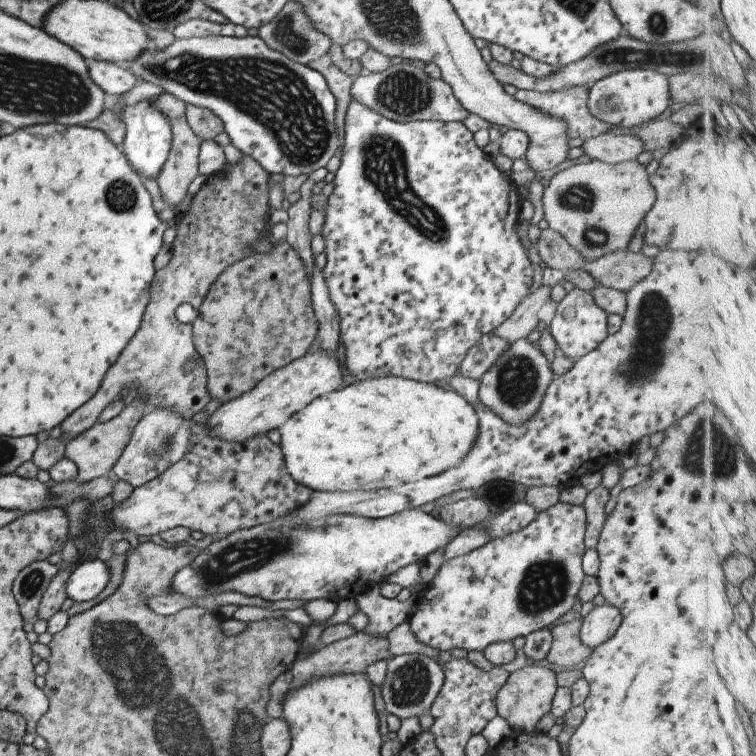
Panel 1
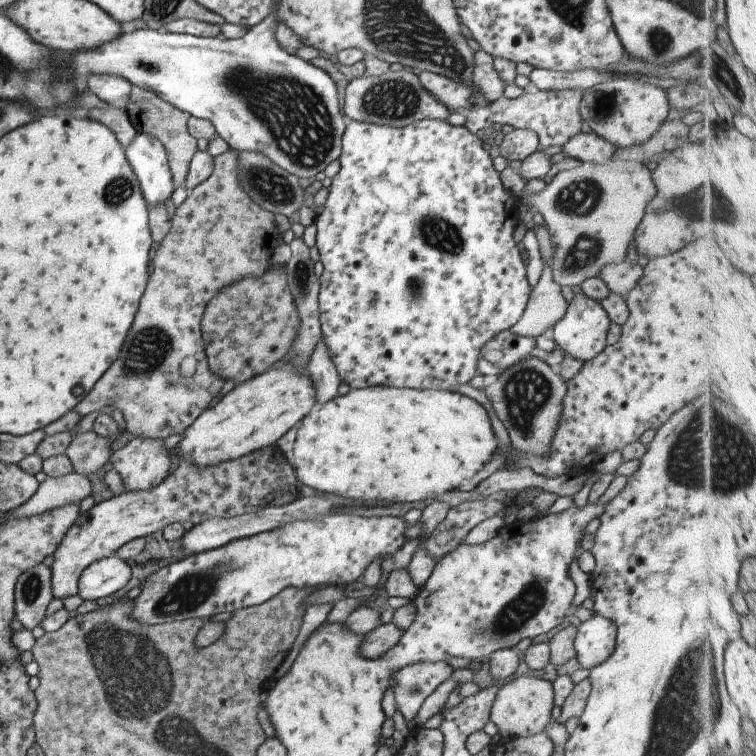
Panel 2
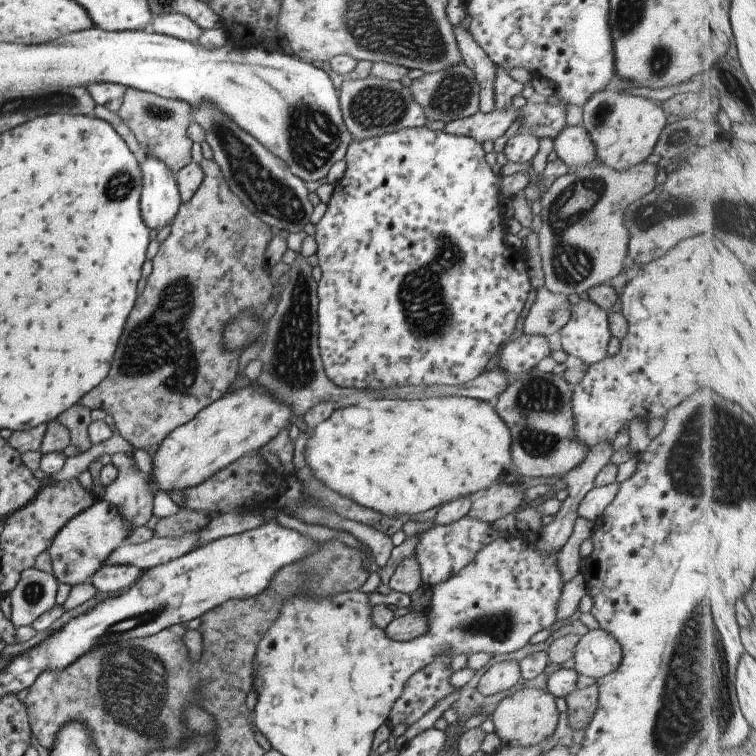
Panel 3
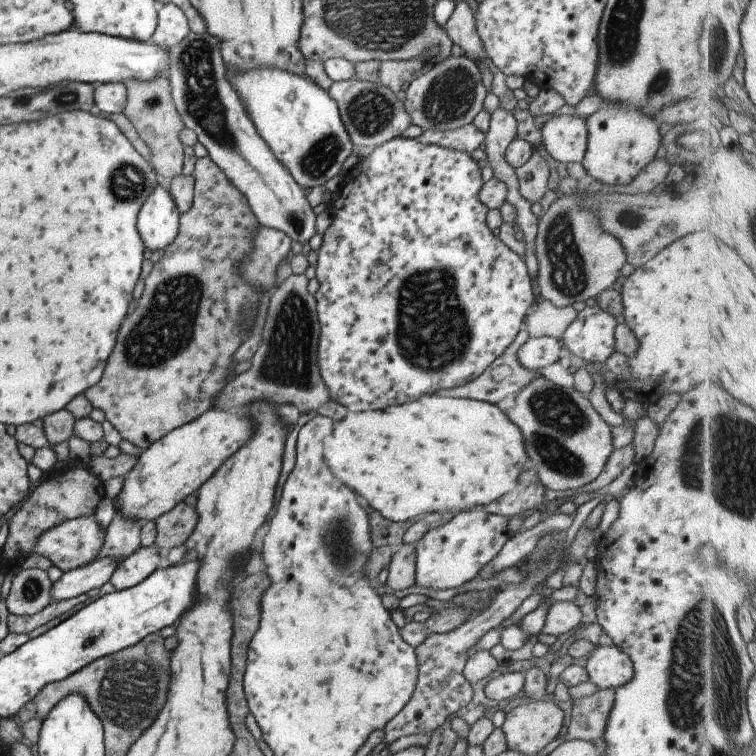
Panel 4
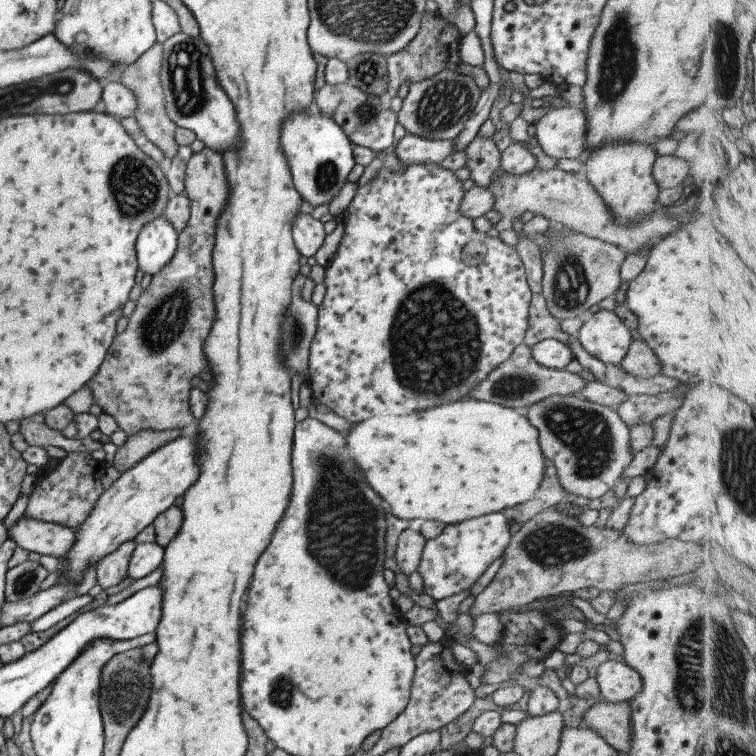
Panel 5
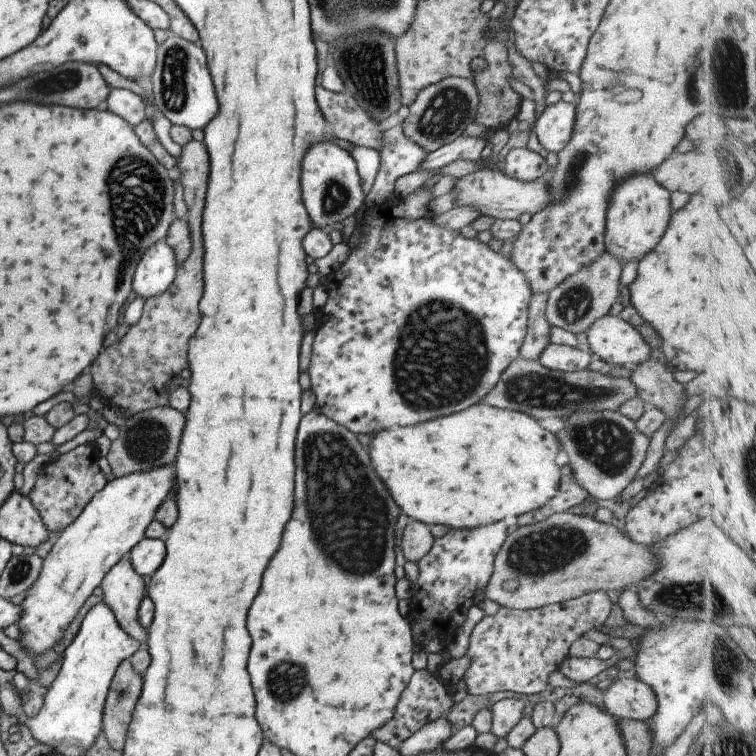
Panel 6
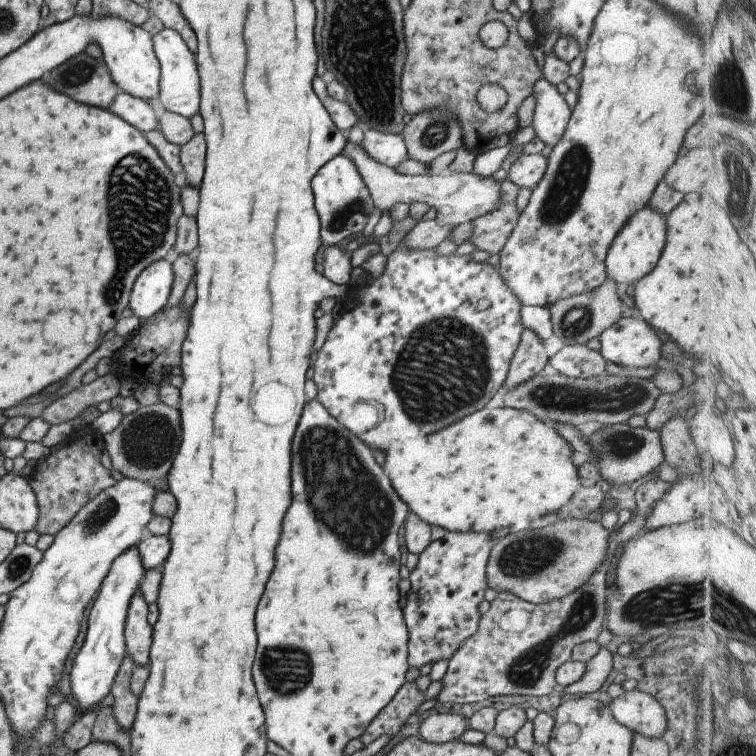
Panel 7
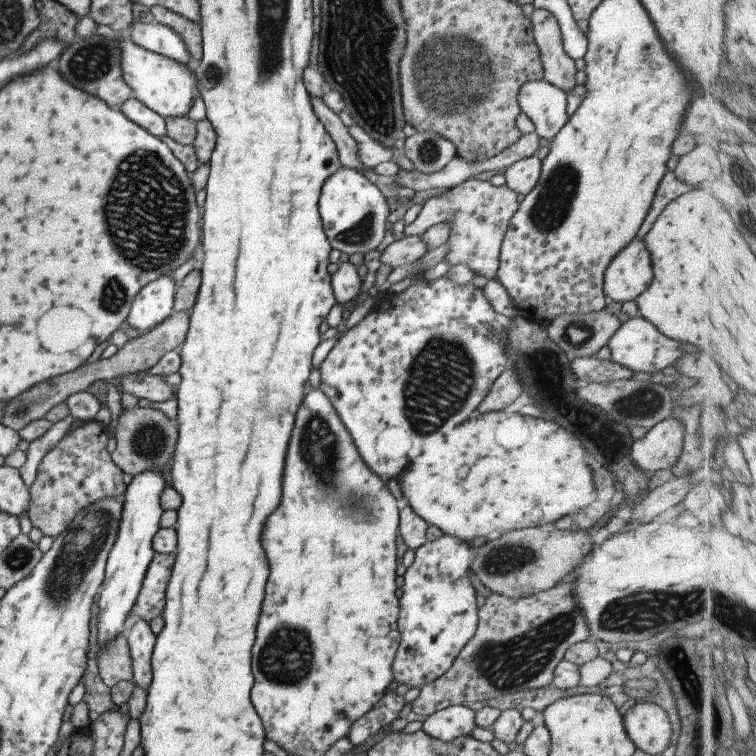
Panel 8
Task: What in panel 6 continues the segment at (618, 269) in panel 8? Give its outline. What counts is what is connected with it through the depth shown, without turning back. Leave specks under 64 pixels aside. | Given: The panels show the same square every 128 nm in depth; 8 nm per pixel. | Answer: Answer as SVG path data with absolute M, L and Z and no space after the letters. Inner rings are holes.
M633 174L617 182L609 194L605 210L605 230L602 239L605 252L621 260L621 266L631 260L641 260L651 252L663 236L672 209L668 192L663 190L651 175Z

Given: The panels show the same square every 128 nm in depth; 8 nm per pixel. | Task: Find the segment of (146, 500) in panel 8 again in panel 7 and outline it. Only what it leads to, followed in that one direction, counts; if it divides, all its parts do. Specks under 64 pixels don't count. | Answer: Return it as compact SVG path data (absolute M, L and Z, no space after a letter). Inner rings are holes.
M133 544L125 552L121 552L109 566L109 572L101 580L97 590L97 598L87 614L87 630L81 648L71 660L69 670L69 686L75 700L75 712L89 710L99 700L103 700L110 692L111 682L119 668L119 664L125 656L124 622L129 608L129 600L139 588L143 573L143 566L137 554L137 546Z

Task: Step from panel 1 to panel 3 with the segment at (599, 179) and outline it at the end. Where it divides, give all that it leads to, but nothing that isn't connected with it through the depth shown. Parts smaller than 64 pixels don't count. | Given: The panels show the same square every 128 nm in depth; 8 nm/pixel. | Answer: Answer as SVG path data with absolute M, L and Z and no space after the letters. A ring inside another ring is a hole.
M648 163L635 164L627 170L615 172L603 164L577 168L572 174L559 176L539 199L541 212L537 216L539 258L545 279L544 288L554 294L579 295L594 285L609 284L627 262L628 229L624 213L633 201L643 198L654 188L657 166Z

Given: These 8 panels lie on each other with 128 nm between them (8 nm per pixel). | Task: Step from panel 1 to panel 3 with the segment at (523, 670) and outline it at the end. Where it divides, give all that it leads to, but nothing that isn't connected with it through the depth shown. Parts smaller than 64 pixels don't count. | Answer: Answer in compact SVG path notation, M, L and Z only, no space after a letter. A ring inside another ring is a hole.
M523 688L499 700L494 708L489 719L493 722L494 734L499 738L501 746L514 745L524 748L537 745L554 732L558 721L554 697L539 688Z

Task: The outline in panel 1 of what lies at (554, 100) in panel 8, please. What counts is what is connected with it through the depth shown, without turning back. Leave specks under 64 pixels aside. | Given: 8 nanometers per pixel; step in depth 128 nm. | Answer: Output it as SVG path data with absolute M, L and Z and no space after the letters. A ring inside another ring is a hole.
M603 132L595 138L583 139L579 148L587 157L610 165L633 160L644 151L641 140L635 135L613 134L613 132Z

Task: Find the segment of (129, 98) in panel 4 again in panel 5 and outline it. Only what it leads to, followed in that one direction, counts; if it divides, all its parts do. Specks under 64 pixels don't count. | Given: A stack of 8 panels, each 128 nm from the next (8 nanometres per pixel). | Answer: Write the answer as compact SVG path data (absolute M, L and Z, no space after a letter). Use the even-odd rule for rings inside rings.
M155 42L131 66L125 66L120 76L120 83L126 86L137 100L137 110L135 110L134 118L139 130L143 132L143 136L147 140L150 140L163 152L163 156L167 160L172 160L173 163L178 146L174 139L176 126L165 114L165 106L163 106L163 89L161 88L161 82L159 82L161 58L162 44Z

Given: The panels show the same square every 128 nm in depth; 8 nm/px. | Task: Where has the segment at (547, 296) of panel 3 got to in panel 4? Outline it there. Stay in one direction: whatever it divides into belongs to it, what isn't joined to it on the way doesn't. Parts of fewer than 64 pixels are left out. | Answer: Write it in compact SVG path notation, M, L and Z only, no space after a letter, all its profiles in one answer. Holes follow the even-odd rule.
M542 298L533 300L523 326L529 337L553 337L559 340L575 316L577 312L573 307L559 308Z

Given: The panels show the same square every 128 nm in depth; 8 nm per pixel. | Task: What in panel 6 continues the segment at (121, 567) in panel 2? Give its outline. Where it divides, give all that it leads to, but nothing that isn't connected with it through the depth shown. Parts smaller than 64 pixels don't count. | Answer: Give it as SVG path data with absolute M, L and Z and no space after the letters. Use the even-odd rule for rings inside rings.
M143 537L129 551L129 562L141 576L152 575L165 558L165 544L162 539Z

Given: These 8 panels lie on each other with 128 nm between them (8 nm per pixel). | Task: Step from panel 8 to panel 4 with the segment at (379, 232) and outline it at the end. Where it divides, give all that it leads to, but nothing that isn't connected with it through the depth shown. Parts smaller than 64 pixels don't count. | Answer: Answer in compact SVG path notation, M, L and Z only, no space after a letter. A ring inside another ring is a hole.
M257 66L247 72L227 68L227 82L235 88L261 140L265 140L273 156L287 166L297 186L308 192L311 188L325 186L327 180L337 176L351 153L352 142L333 98L329 98L323 88L305 76L285 74L285 70L267 66Z

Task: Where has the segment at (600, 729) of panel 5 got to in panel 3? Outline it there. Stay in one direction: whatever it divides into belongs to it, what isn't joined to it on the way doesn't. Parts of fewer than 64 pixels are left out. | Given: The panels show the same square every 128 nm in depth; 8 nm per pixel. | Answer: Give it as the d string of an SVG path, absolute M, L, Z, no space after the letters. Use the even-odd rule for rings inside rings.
M578 675L574 689L566 698L566 722L572 731L584 730L596 708L597 690L594 678Z

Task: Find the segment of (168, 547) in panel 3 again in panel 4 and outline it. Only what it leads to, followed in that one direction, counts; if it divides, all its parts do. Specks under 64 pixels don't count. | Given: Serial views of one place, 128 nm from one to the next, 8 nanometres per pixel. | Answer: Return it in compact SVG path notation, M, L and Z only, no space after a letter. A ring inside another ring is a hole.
M99 558L97 562L87 564L87 566L63 572L59 579L51 582L51 602L59 600L71 600L72 598L84 596L84 593L91 588L103 586L111 576L113 569L119 560L115 558Z

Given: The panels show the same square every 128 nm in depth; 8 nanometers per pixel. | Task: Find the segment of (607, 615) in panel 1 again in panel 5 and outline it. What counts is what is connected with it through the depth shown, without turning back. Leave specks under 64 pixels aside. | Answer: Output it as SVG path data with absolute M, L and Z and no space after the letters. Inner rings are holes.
M608 660L597 666L593 675L600 694L607 702L628 703L633 696L641 692L641 678L623 662Z

